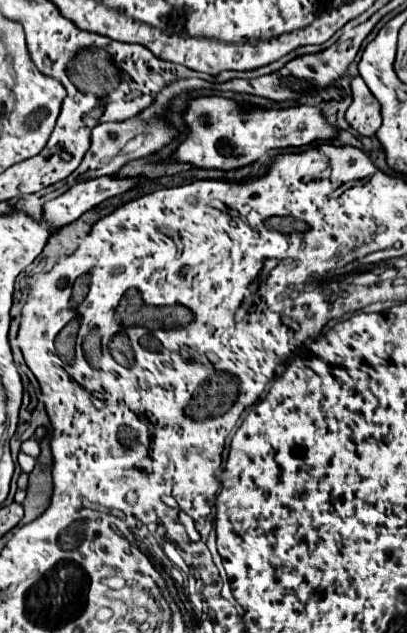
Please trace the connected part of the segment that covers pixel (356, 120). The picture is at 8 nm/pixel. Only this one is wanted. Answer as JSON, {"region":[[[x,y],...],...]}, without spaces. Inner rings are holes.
{"region":[[[354,76],[350,82],[352,88],[352,104],[346,112],[346,120],[358,134],[362,136],[374,136],[376,130],[382,124],[380,116],[380,102],[372,96],[366,82],[360,76]]]}

